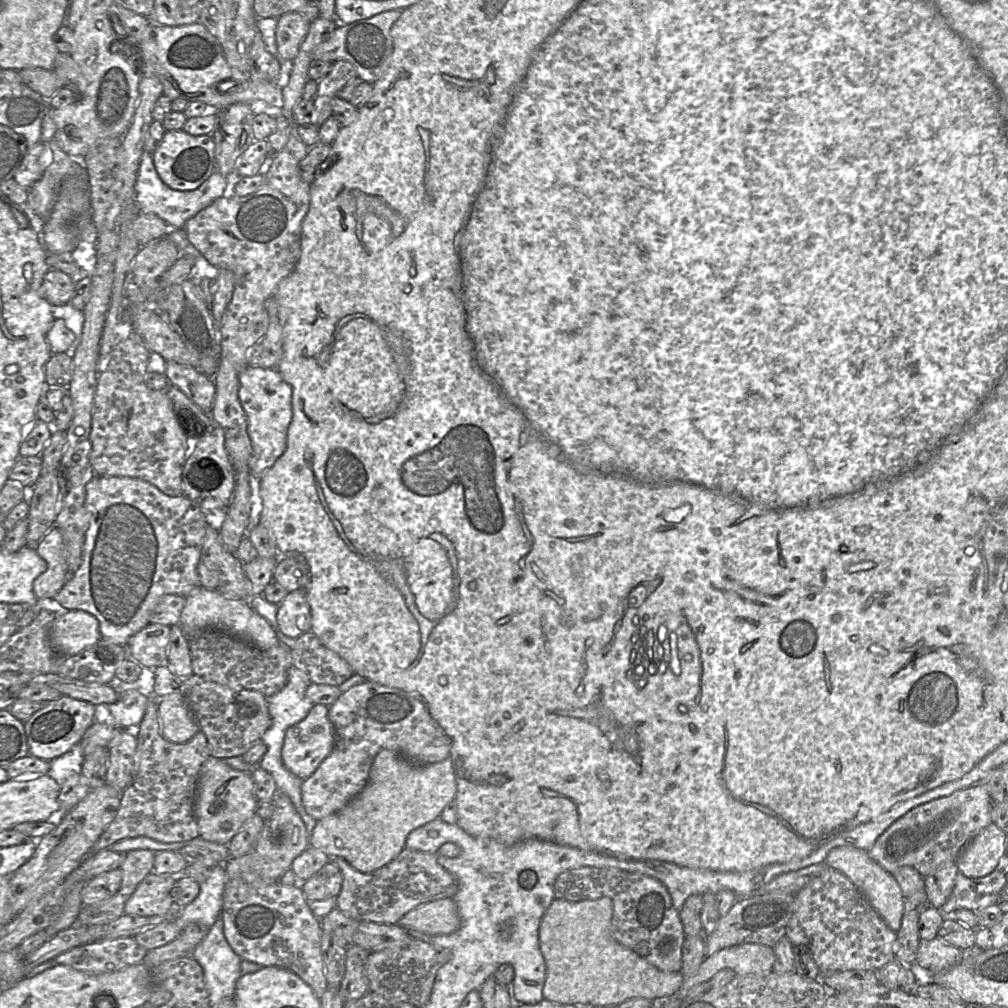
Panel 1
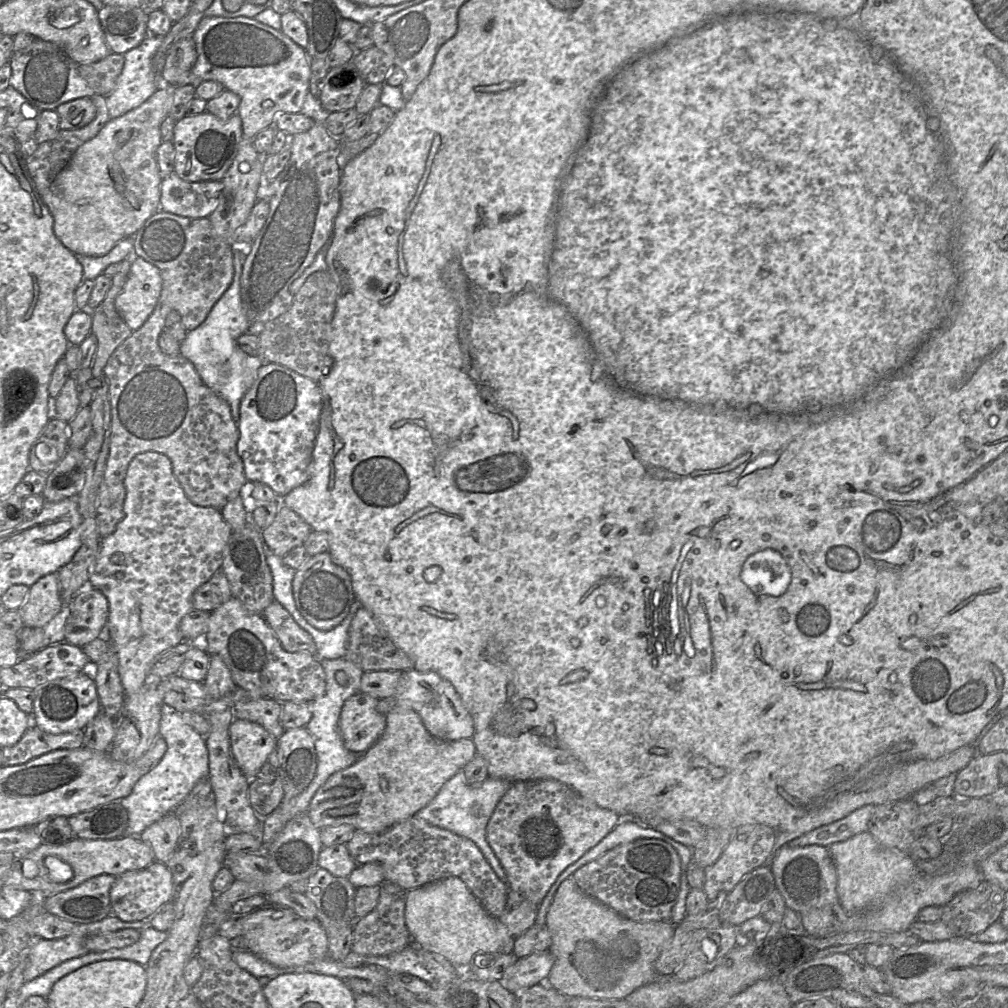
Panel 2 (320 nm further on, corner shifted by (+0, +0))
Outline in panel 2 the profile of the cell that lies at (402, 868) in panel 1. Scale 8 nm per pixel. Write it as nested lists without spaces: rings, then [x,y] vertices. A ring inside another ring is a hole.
[[[415,815],[380,833],[356,830],[346,844],[357,865],[379,862],[383,866],[383,882],[395,883],[409,891],[433,881],[456,876],[494,918],[500,917],[506,908],[509,892],[507,882],[498,878],[478,846],[470,839],[433,826]]]

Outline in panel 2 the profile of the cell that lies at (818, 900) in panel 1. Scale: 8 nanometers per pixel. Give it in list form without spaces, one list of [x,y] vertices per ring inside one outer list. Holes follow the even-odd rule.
[[[807,845],[805,847],[782,847],[769,862],[774,875],[776,889],[785,905],[801,914],[807,911],[833,906],[839,902],[837,894],[837,871],[827,847]]]

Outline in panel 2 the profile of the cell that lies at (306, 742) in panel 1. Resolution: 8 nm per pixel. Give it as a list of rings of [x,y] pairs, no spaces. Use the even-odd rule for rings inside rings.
[[[359,692],[344,702],[339,731],[349,751],[362,755],[381,737],[387,713],[378,710],[380,700]]]

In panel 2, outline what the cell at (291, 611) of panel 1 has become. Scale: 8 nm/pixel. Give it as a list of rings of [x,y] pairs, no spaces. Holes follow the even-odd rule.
[[[328,551],[309,556],[295,570],[291,585],[296,608],[309,624],[319,630],[329,630],[340,624],[355,600],[350,575],[332,561]]]

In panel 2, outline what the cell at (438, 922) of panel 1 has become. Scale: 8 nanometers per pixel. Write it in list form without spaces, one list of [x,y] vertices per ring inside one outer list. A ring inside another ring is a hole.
[[[452,876],[427,883],[407,892],[405,923],[420,946],[445,957],[458,969],[466,969],[478,953],[511,953],[514,937],[490,915],[467,885]]]

